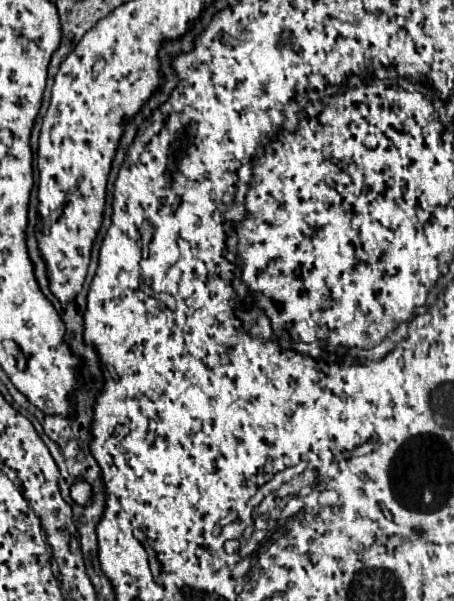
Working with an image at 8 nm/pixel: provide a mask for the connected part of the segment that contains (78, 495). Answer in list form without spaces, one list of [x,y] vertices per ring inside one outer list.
[[[76,480],[76,484],[72,486],[72,500],[84,506],[84,502],[88,502],[88,494],[90,494],[88,486],[84,486],[84,482]]]

